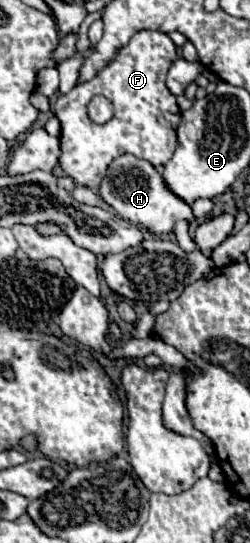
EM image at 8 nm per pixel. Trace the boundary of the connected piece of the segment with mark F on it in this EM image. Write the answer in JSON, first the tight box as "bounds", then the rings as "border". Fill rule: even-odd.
{"bounds":[52,30,182,192],"border":[[[140,30],[92,80],[76,84],[68,94],[58,96],[52,110],[62,126],[60,166],[64,174],[74,178],[76,184],[98,192],[106,178],[110,160],[118,156],[132,154],[148,160],[156,168],[164,166],[172,158],[182,114],[178,110],[176,96],[166,88],[166,74],[176,58],[176,46],[168,34],[158,30]],[[96,94],[104,94],[114,104],[114,118],[110,124],[96,126],[88,120],[86,106]]]}

